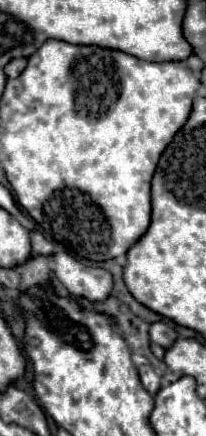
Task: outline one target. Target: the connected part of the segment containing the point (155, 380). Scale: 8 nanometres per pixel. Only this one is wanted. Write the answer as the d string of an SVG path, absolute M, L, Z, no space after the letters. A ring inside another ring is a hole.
M141 365L139 367L139 375L141 375L141 383L143 387L155 395L161 389L161 375L151 367L151 365Z

